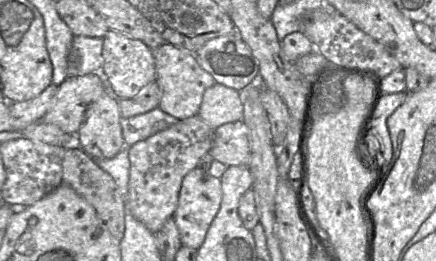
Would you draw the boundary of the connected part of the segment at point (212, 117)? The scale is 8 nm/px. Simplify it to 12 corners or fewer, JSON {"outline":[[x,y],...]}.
{"outline":[[215,83],[197,115],[216,130],[242,120],[240,92]]}

